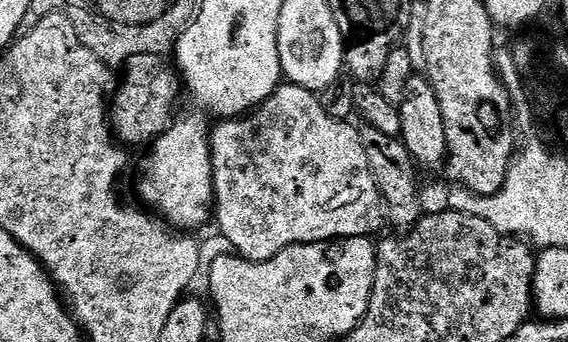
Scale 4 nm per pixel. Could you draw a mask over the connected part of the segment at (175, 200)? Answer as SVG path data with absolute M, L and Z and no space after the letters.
M180 119L152 140L149 168L141 179L141 199L146 208L156 212L170 227L193 233L208 219L210 222L214 210L211 127L201 119Z

